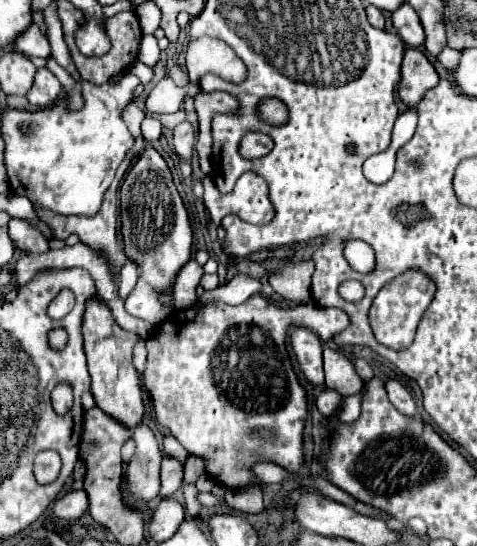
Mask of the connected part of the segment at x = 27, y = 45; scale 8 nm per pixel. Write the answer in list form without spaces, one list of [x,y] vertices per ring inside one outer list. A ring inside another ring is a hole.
[[[34,24],[16,40],[16,50],[28,56],[42,56],[42,58],[50,56],[48,40],[46,36],[42,36],[42,32]]]

